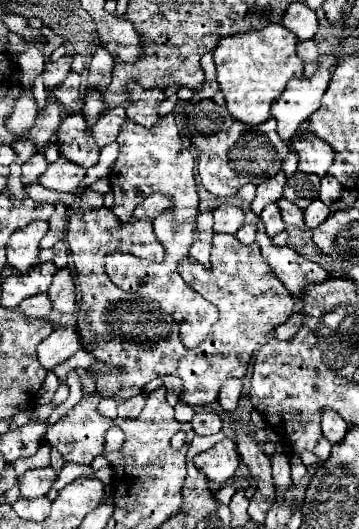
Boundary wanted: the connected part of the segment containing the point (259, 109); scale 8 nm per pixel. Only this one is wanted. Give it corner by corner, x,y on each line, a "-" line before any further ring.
268,24
262,30
246,30
220,40
214,50
218,84
226,96
226,108
232,118
248,124
260,124
270,118
270,104
290,78
304,74
302,60
296,56
298,38
280,24

